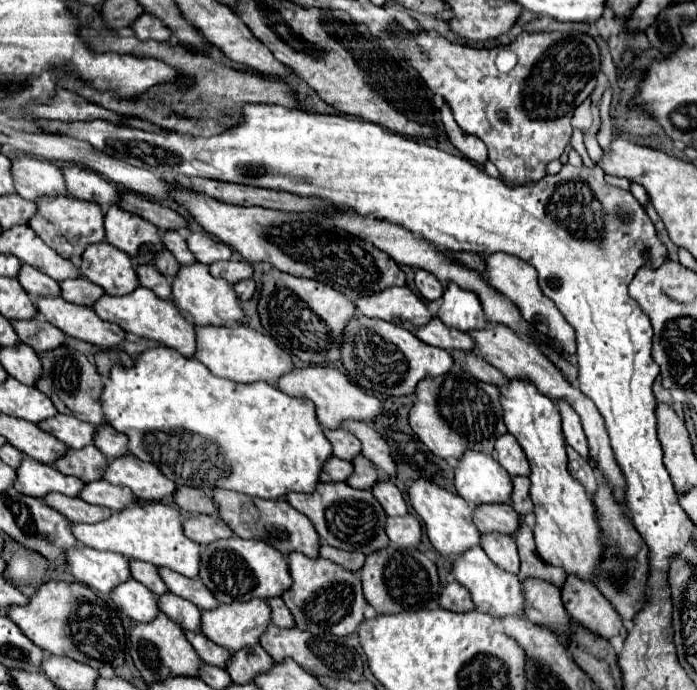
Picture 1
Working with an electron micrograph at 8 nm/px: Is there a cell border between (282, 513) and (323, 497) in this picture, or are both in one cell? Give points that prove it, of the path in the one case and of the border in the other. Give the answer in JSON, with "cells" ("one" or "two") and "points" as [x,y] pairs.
{"cells":"two","points":[[286,498],[292,505],[292,508],[297,509],[299,513],[303,513],[303,515],[306,515],[311,520],[322,543]]}

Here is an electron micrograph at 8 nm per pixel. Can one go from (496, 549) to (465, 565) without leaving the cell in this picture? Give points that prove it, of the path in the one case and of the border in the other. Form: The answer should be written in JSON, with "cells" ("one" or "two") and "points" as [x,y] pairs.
{"cells":"two","points":[[481,546],[495,565],[509,573],[518,574]]}

